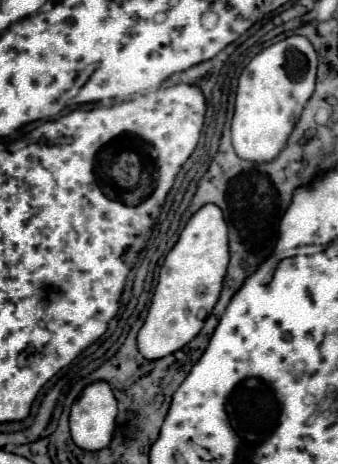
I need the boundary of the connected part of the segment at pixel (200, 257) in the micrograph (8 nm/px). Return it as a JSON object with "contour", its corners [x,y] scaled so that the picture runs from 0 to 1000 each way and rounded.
{"contour":[[[609,442],[568,463],[527,524],[509,532],[485,571],[473,575],[473,601],[450,640],[450,657],[438,666],[432,696],[408,718],[408,752],[432,774],[479,774],[544,748],[592,718],[604,692],[586,683],[586,675],[615,675],[633,666],[657,627],[675,563],[680,545],[669,476],[645,446]]]}

